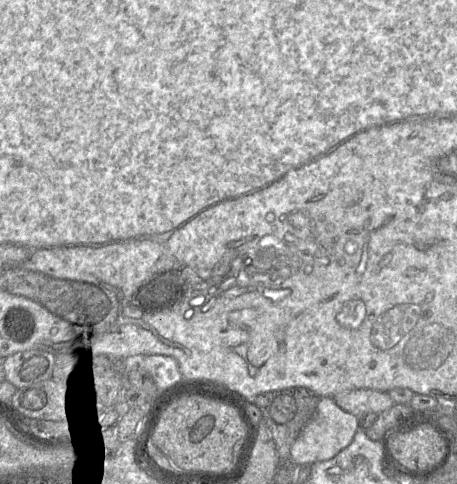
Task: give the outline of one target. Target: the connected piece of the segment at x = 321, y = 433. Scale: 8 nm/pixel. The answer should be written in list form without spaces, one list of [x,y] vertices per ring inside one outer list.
[[[321,397],[313,416],[291,446],[291,459],[298,465],[329,460],[350,444],[358,428],[359,419],[355,415],[339,407],[333,397]]]

